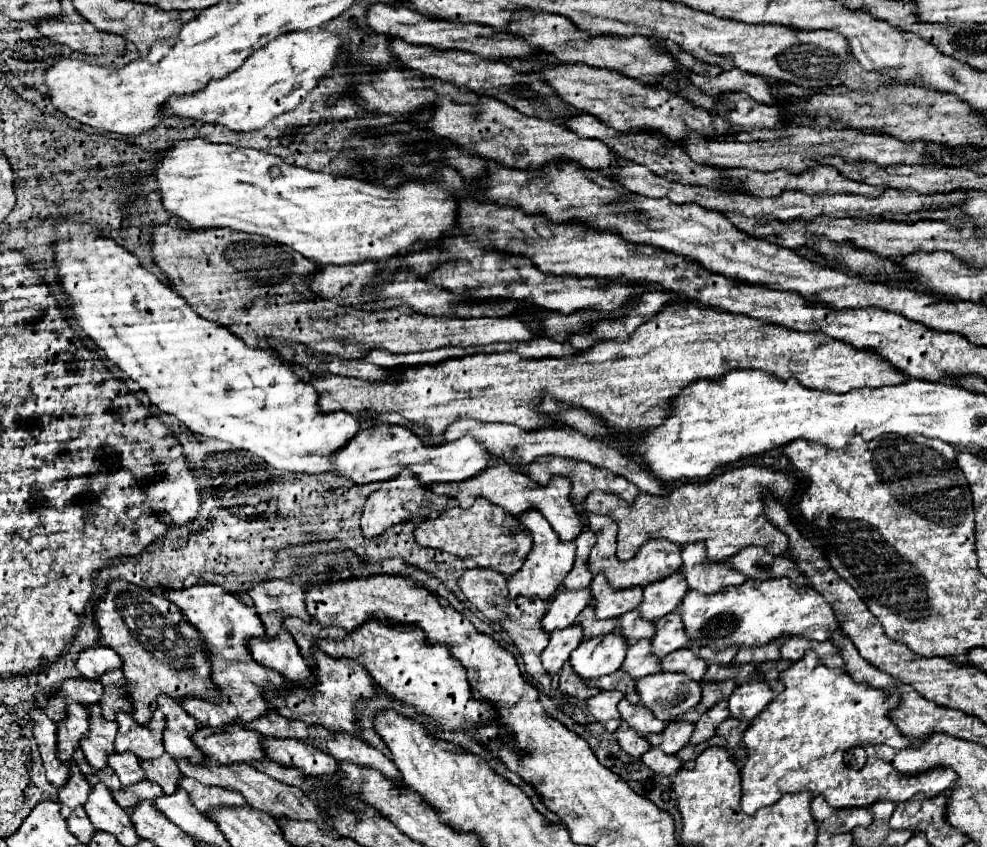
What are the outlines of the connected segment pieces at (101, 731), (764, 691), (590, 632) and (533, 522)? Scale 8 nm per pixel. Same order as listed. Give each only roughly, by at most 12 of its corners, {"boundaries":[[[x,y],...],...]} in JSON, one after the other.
{"boundaries":[[[91,710],[81,750],[95,770],[115,752],[117,722]],[[763,680],[737,686],[727,706],[731,718],[751,722],[771,700]],[[587,606],[575,620],[583,640],[617,630],[617,620],[597,620]],[[541,512],[517,524],[533,536],[511,598],[547,600],[573,568],[575,542],[561,542]]]}

